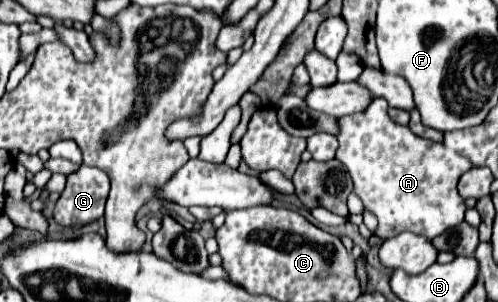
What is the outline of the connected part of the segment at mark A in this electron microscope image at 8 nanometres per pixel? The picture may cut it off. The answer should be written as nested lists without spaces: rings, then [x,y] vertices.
[[[372,97],[372,105],[368,105],[368,109],[342,117],[338,121],[340,121],[340,133],[338,133],[340,145],[336,149],[336,159],[346,165],[354,181],[354,193],[362,199],[364,209],[376,215],[378,237],[390,239],[404,231],[410,231],[428,237],[428,241],[432,241],[446,229],[452,229],[464,221],[466,207],[464,199],[458,195],[456,185],[460,175],[472,167],[472,163],[466,157],[446,149],[442,143],[416,137],[408,127],[394,123],[388,115],[388,103],[380,97]]]

